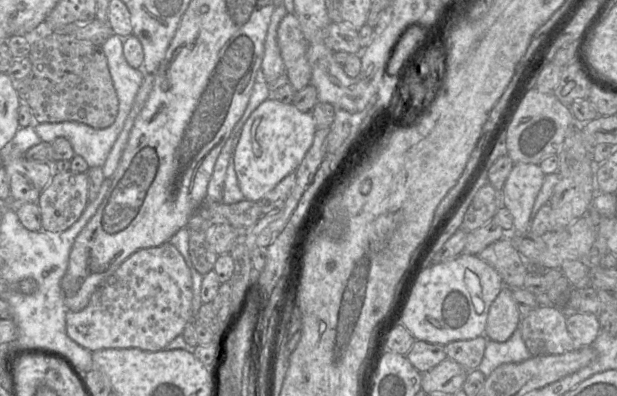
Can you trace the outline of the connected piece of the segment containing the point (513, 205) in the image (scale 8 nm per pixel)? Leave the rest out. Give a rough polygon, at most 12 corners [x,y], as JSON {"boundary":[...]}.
{"boundary":[[514,163],[503,206],[515,231],[530,217],[545,174],[539,164]]}

